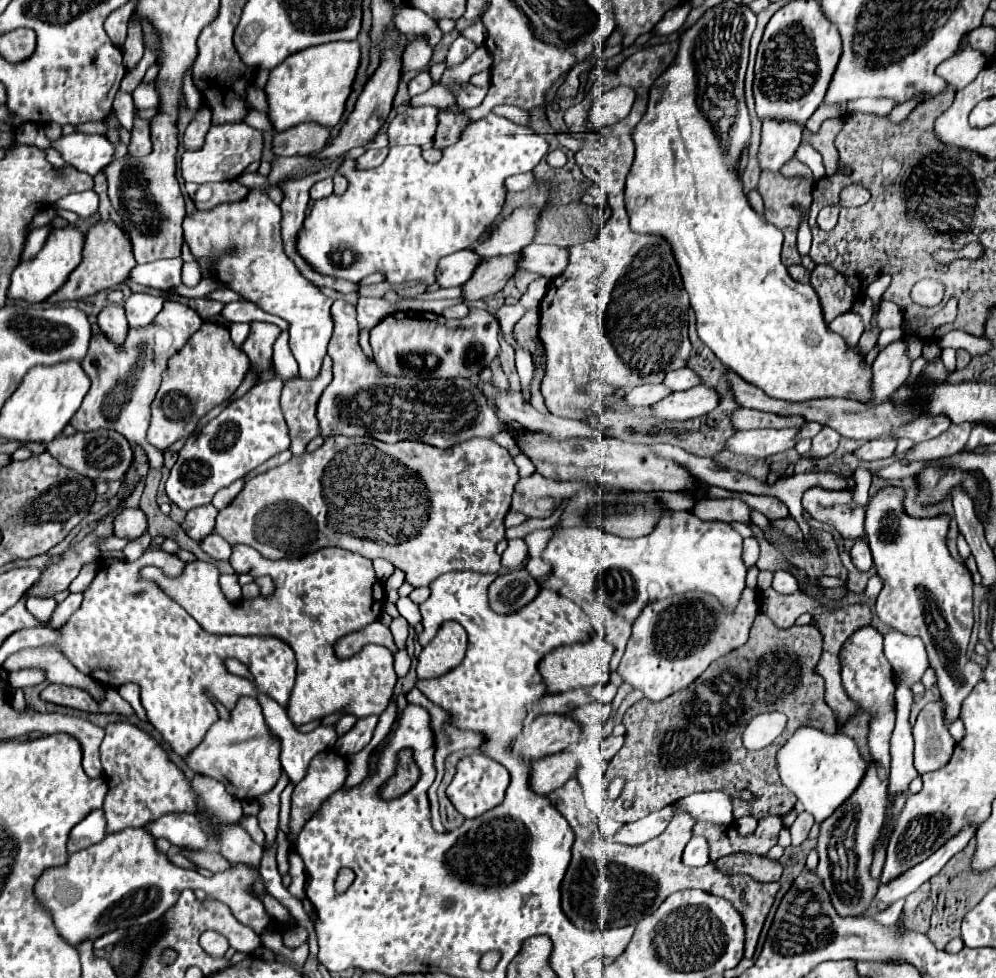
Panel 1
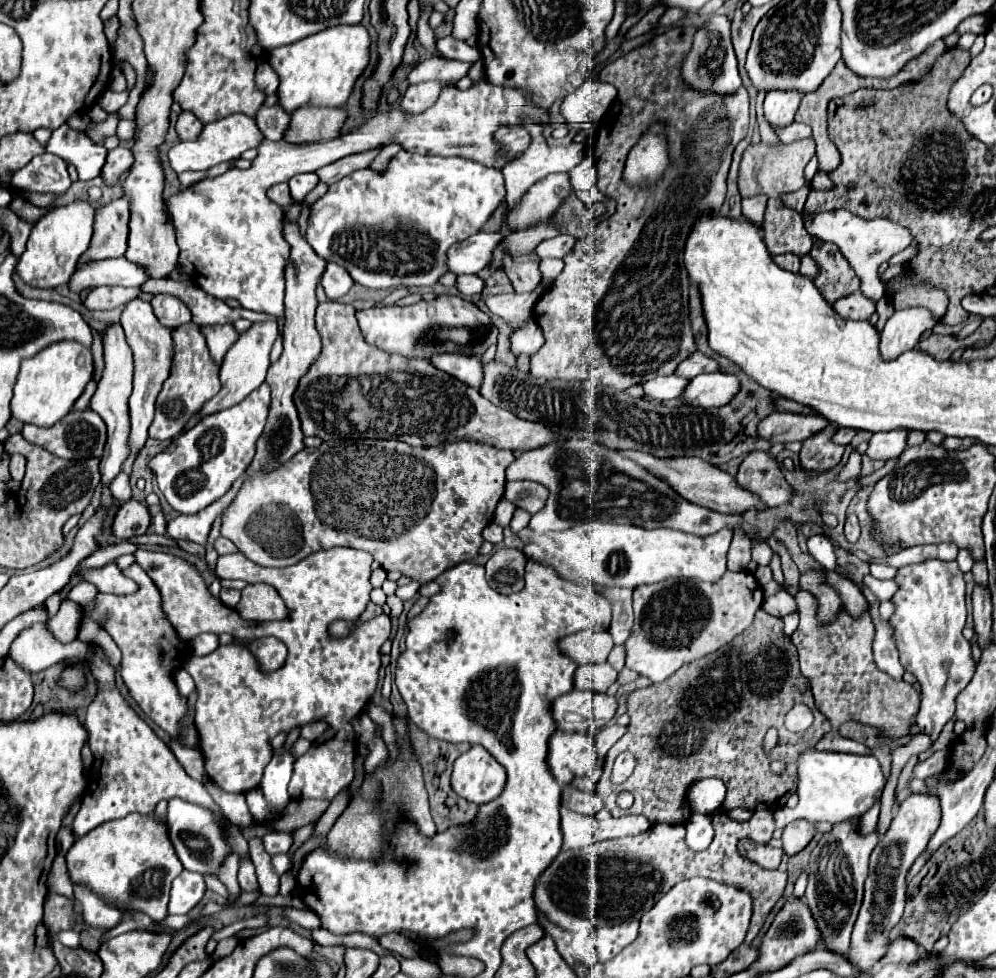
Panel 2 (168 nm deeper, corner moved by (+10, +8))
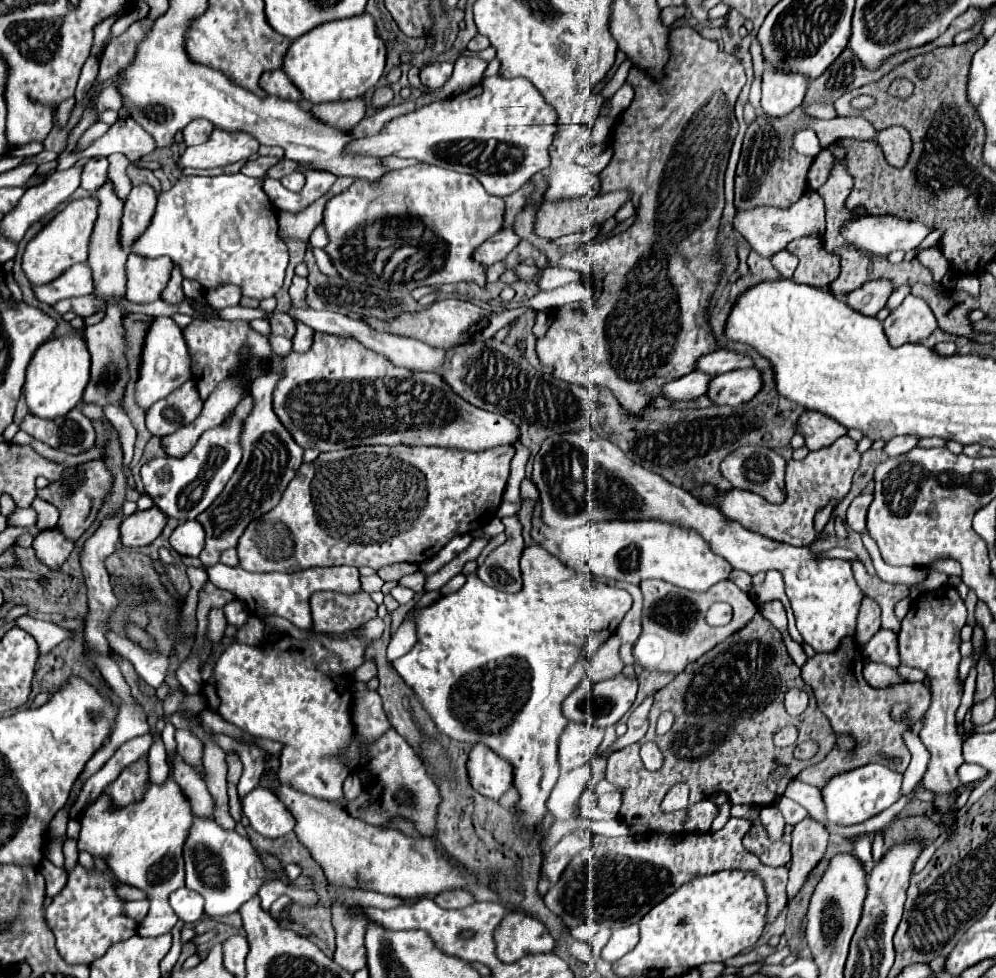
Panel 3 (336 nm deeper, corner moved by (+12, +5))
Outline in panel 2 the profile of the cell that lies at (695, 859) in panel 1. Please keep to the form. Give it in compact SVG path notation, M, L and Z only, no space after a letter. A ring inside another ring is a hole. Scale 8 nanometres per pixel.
M691 814L687 822L687 846L691 850L705 850L713 840L713 824L709 816Z

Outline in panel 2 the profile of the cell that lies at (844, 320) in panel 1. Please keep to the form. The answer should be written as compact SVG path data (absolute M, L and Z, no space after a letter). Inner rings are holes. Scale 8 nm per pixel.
M853 292L845 298L839 298L833 308L837 310L837 314L841 314L843 318L871 318L871 314L875 312L875 302L865 298L861 292Z

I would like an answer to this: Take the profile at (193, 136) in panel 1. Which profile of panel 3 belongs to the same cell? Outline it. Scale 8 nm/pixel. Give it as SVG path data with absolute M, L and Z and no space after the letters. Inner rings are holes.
M191 121L191 125L187 125L183 129L183 139L185 139L185 145L199 145L199 143L205 143L209 139L213 131L213 125L211 121Z

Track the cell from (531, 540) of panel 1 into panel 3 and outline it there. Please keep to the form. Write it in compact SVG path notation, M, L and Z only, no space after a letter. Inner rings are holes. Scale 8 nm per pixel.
M577 431L577 433L565 433L565 435L553 435L547 437L539 449L539 453L533 459L533 473L531 481L541 493L541 519L547 527L553 529L573 529L577 525L589 523L589 521L611 521L611 519L625 519L625 521L639 521L639 519L655 519L655 521L667 521L671 525L679 525L683 529L695 529L709 547L725 557L733 569L743 569L749 575L755 575L759 571L777 569L783 573L785 579L785 593L789 597L793 615L797 619L797 629L817 653L835 651L837 645L845 635L855 635L855 621L857 621L857 609L863 599L861 589L857 587L851 565L843 559L821 559L815 561L813 553L805 547L793 547L787 543L771 541L769 537L763 537L761 533L755 533L727 517L723 517L715 507L701 503L699 499L691 497L685 489L679 489L677 485L671 485L667 479L659 477L657 473L651 473L643 469L641 465L635 465L617 445L603 439L595 431Z

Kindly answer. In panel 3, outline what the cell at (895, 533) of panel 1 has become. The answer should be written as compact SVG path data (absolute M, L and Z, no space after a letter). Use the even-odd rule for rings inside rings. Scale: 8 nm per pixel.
M946 585L930 593L926 593L920 598L924 598L911 604L909 613L901 621L899 629L899 655L901 655L901 665L915 667L927 673L929 677L929 689L931 689L931 705L927 713L923 715L923 729L919 733L923 745L929 749L931 759L927 773L923 777L923 785L937 793L939 797L935 799L935 805L941 813L941 819L951 825L953 823L953 801L949 797L951 791L955 791L961 783L957 779L957 767L963 763L961 757L961 739L957 735L957 723L955 723L955 711L961 703L963 695L963 681L959 677L959 663L961 663L961 627L965 625L967 609L963 599L959 597L955 587Z

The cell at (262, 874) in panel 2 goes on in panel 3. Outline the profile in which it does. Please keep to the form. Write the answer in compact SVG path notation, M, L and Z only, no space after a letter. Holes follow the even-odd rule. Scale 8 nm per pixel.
M267 881L267 885L263 885L263 889L259 889L259 897L261 897L261 907L265 911L269 911L271 903L279 897L279 895L285 895L289 893L287 887L281 883L281 881Z

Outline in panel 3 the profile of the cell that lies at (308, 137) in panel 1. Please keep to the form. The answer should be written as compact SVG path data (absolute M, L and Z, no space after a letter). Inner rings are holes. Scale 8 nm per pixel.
M361 97L351 101L321 103L313 105L311 113L315 113L319 121L327 121L327 125L335 125L335 129L353 129L365 115L365 103Z

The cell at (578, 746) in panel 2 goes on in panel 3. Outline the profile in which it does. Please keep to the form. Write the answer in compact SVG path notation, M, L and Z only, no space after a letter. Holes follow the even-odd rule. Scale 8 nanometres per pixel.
M569 723L559 737L559 765L561 771L571 771L597 755L603 729L589 727L583 723Z

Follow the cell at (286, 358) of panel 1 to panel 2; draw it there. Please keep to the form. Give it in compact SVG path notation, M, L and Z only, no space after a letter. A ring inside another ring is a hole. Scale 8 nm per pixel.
M167 278L149 280L147 284L141 286L141 292L171 294L171 296L181 298L187 304L187 308L191 310L193 322L199 326L233 324L233 320L239 320L239 318L247 318L251 322L263 322L265 318L269 318L269 314L259 314L259 312L245 310L245 308L231 308L223 300L205 294L193 282L179 282L179 280L167 280Z

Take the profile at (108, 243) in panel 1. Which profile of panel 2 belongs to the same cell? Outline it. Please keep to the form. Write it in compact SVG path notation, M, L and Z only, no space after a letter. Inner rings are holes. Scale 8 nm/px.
M123 196L95 212L95 232L89 250L81 262L89 258L119 258L127 250L129 236L129 198Z

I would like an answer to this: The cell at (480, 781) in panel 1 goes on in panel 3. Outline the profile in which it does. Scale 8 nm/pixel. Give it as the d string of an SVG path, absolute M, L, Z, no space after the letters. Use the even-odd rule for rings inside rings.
M477 743L469 753L467 773L471 777L471 787L493 801L499 801L513 783L511 765L481 743Z

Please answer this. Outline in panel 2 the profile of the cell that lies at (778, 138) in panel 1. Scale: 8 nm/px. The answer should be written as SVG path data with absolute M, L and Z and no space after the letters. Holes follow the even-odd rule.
M769 90L765 96L765 118L769 124L787 126L799 108L801 94L797 90Z

